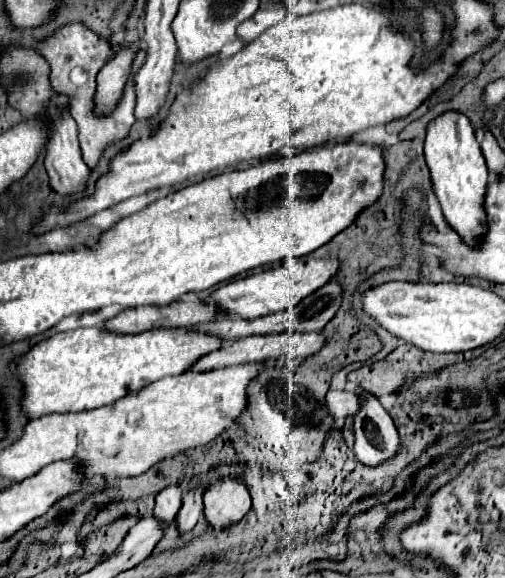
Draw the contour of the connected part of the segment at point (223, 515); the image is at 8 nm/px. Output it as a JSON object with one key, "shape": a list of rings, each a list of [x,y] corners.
{"shape":[[[225,479],[215,483],[203,497],[205,501],[205,519],[211,529],[225,531],[231,525],[239,523],[243,515],[251,509],[251,495],[247,485]]]}

